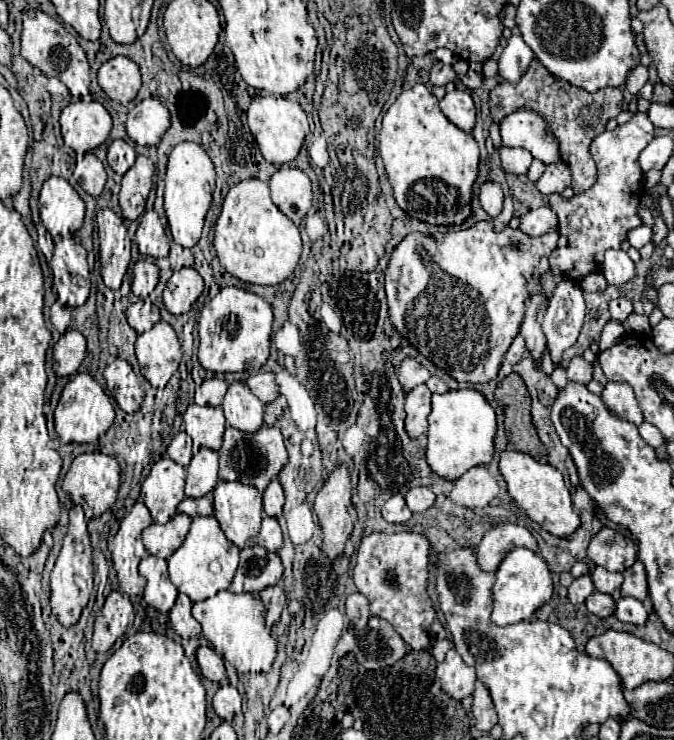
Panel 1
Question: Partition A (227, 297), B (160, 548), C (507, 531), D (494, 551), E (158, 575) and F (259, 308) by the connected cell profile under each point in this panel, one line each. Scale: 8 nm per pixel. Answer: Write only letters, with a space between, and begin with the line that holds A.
A F
B
C D
E

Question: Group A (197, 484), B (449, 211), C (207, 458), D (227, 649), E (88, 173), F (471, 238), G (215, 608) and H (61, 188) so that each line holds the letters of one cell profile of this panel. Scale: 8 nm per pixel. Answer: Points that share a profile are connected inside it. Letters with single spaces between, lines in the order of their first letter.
A C
B
D G
E
F
H

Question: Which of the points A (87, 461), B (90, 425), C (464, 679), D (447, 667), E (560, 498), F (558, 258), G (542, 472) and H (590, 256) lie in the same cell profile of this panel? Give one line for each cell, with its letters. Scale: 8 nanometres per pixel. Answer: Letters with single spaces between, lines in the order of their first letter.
A
B
C D
E G
F H

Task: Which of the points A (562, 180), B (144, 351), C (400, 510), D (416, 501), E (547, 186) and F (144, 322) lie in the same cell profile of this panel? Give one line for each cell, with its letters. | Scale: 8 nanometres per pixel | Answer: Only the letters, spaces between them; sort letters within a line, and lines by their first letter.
A E
B
C
D
F

